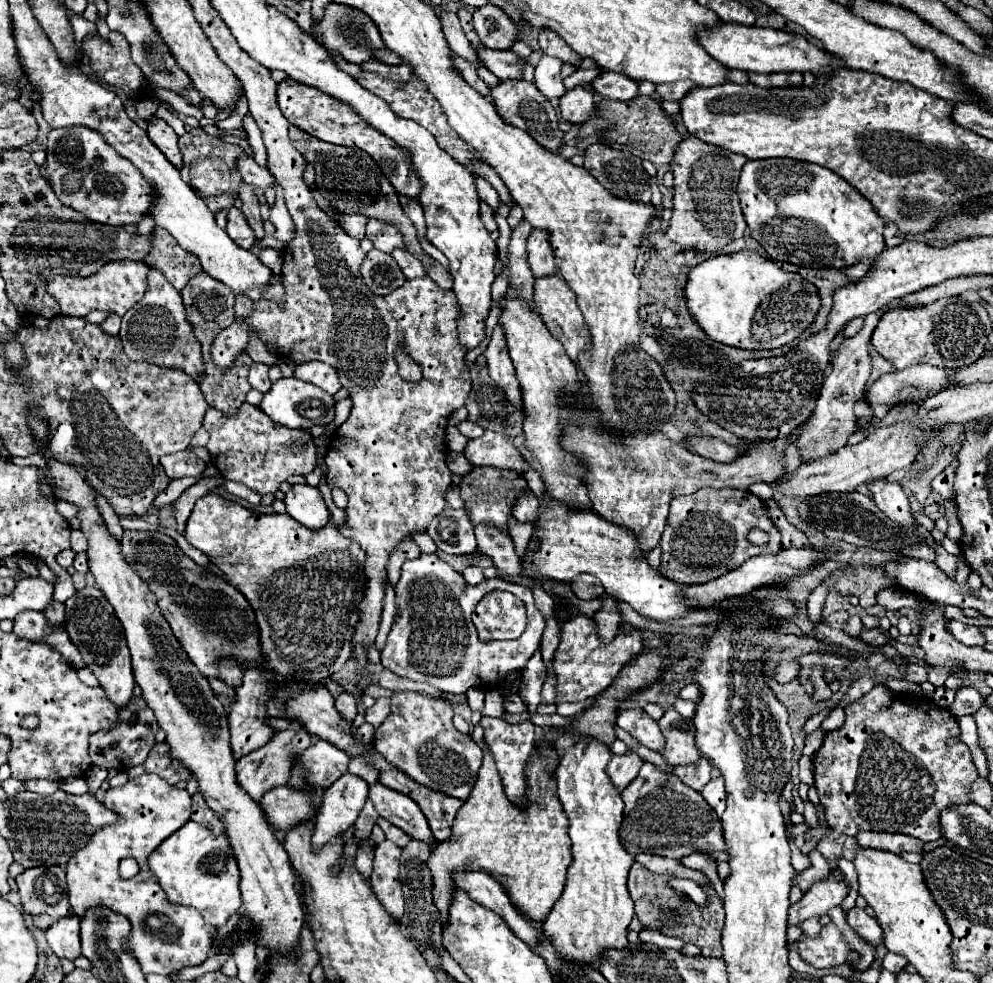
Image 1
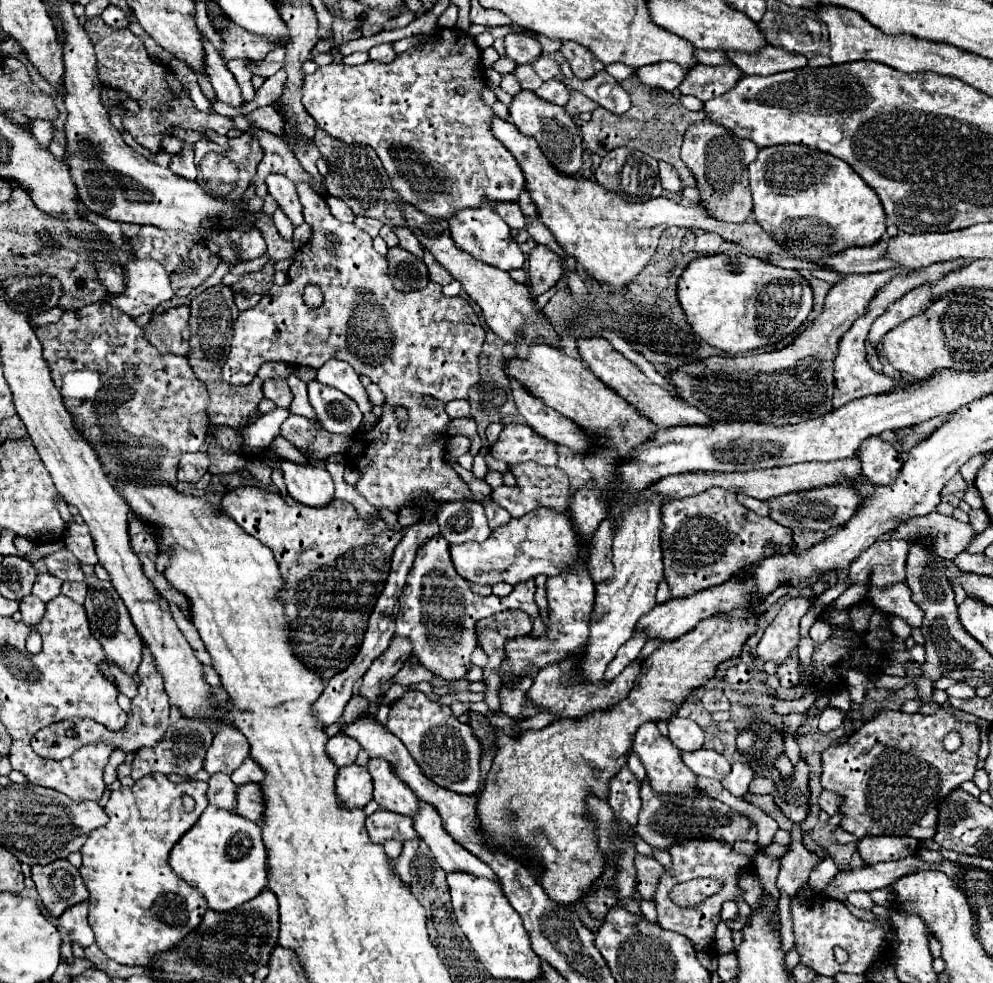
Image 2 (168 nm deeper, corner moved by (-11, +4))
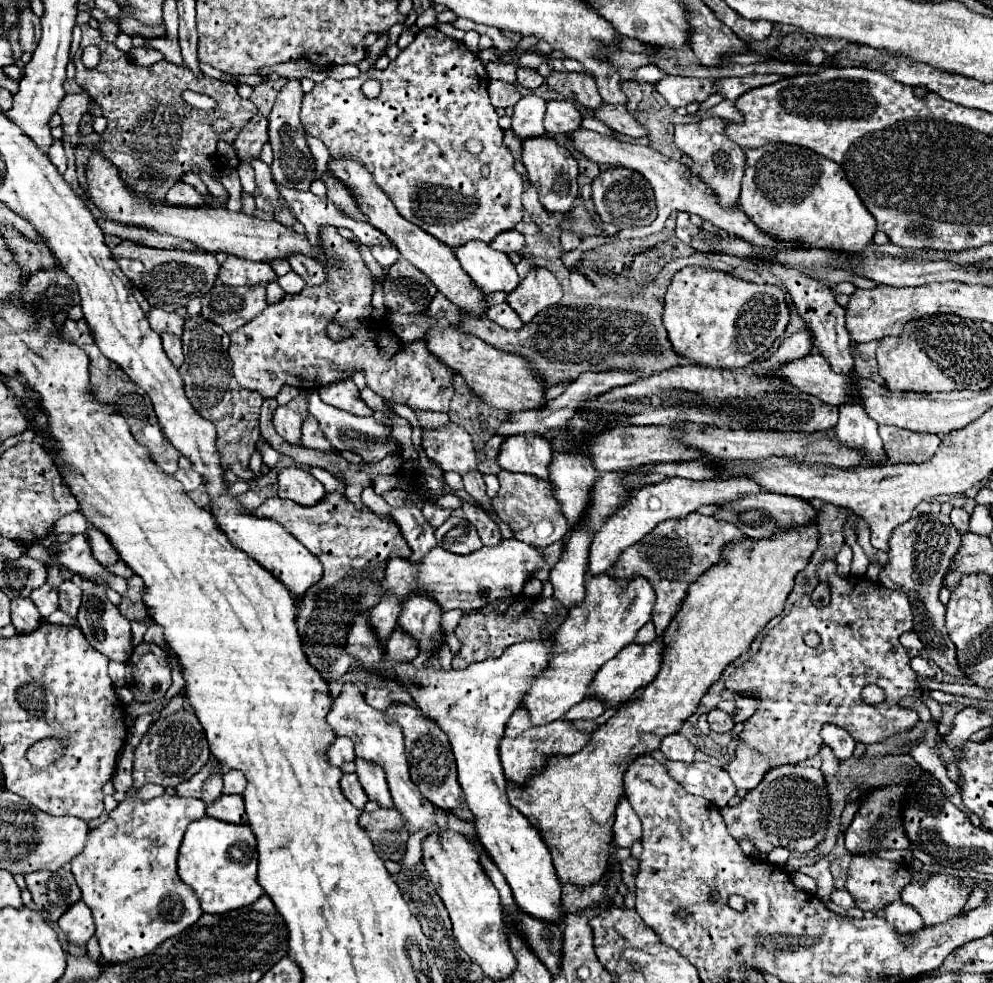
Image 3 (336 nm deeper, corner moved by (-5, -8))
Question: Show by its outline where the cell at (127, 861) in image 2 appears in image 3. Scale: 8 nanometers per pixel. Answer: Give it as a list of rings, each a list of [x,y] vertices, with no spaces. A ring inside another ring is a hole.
[[[163,794],[141,802],[127,796],[105,824],[89,832],[83,852],[71,860],[71,872],[93,912],[103,962],[141,958],[201,918],[197,894],[177,876],[177,852],[187,824],[203,816],[205,802],[197,798]]]

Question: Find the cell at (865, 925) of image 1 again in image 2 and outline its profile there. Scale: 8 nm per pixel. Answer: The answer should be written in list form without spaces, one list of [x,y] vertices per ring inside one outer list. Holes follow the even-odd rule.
[[[851,892],[847,902],[851,902],[855,908],[861,908],[861,910],[871,910],[875,906],[875,902],[867,892]]]

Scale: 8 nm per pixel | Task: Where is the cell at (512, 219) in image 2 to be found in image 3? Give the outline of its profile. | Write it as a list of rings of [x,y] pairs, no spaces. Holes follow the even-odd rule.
[[[509,230],[509,232],[501,232],[493,242],[491,242],[491,248],[497,250],[497,252],[521,252],[525,246],[525,238],[521,232],[517,230]]]

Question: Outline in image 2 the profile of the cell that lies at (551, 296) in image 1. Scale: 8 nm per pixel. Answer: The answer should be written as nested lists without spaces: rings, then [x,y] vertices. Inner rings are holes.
[[[587,336],[587,338],[579,338],[577,340],[577,348],[581,354],[581,360],[589,366],[589,370],[607,386],[611,386],[619,396],[623,396],[625,400],[629,400],[639,412],[643,412],[649,420],[653,420],[659,428],[671,428],[671,426],[687,426],[687,424],[697,424],[697,426],[705,426],[711,424],[709,416],[705,416],[701,410],[697,410],[695,406],[673,398],[667,390],[663,390],[657,384],[651,384],[645,374],[631,364],[623,354],[619,354],[605,338],[597,338],[597,336]]]

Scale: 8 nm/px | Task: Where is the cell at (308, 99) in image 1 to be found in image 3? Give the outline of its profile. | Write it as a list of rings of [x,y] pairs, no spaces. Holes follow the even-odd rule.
[[[423,28],[385,70],[369,70],[341,82],[327,78],[315,84],[313,92],[303,96],[301,122],[311,136],[327,146],[331,156],[357,156],[399,214],[443,244],[451,248],[467,244],[469,240],[491,244],[493,236],[513,230],[523,218],[523,178],[515,172],[515,158],[503,142],[503,130],[489,102],[487,84],[489,76],[483,62],[471,54],[463,42],[445,36],[437,28]],[[369,78],[381,80],[381,94],[373,100],[367,100],[361,92],[361,84]],[[471,138],[483,142],[481,154],[469,154],[465,150],[465,142]]]

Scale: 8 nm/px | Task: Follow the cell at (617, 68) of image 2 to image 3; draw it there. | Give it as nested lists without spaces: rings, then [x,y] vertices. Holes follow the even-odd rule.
[[[647,64],[635,72],[635,80],[645,80],[645,82],[653,82],[653,84],[663,78],[665,78],[665,72],[661,72],[655,64]]]

